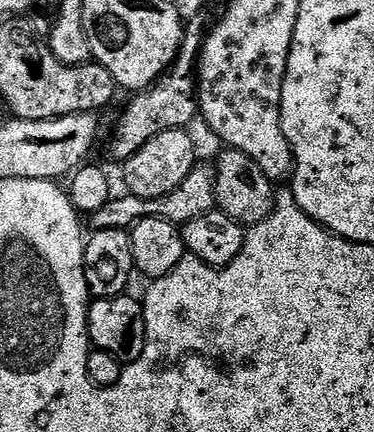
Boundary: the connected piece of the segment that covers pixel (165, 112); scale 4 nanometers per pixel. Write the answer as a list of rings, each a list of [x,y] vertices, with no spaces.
[[[200,16],[186,22],[182,47],[170,70],[154,86],[138,92],[126,107],[109,145],[108,158],[112,162],[126,162],[153,137],[163,132],[182,130],[190,126],[189,123],[198,116],[198,84],[195,80],[195,72],[203,41],[206,39],[207,24],[205,25],[204,21],[205,19]]]

